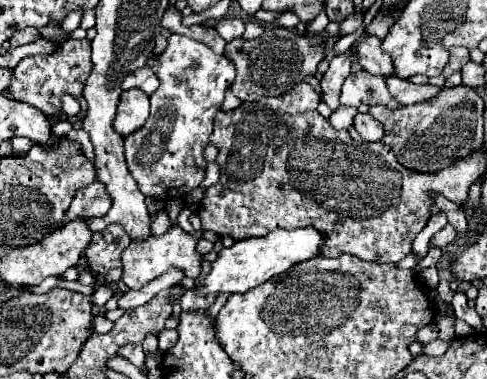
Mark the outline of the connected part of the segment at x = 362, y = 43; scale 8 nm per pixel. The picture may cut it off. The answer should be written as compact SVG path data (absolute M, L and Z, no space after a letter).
M363 34L355 40L355 60L363 70L371 74L391 74L391 56L381 50L381 40L375 36Z

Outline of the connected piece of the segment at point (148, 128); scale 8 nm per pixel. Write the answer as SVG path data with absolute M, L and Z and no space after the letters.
M171 34L167 48L153 62L161 86L151 94L151 114L143 128L125 138L125 160L131 176L145 196L175 200L187 196L205 178L203 150L209 144L213 116L221 110L223 94L235 80L229 58L215 54L205 44Z

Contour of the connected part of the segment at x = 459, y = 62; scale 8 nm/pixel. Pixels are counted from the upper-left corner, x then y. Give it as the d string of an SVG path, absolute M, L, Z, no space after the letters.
M451 48L451 58L447 62L447 66L443 68L443 76L451 76L453 72L461 70L461 66L469 62L469 50L467 48Z

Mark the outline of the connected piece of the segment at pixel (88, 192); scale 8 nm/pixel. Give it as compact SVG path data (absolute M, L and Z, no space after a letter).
M93 182L75 194L71 206L63 216L63 224L75 218L101 218L107 214L109 206L111 206L111 198L107 196L107 190L103 188L103 184Z

